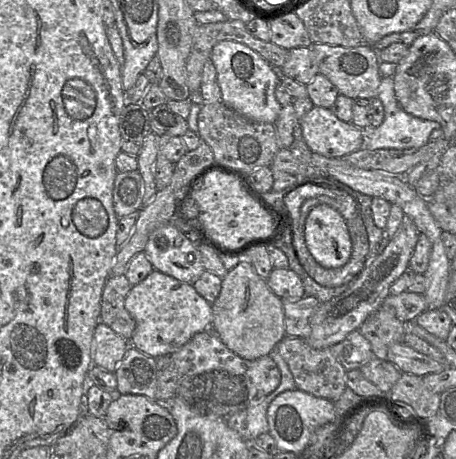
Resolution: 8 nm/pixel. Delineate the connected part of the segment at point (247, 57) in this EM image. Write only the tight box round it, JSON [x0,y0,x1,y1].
[211,41,282,124]

